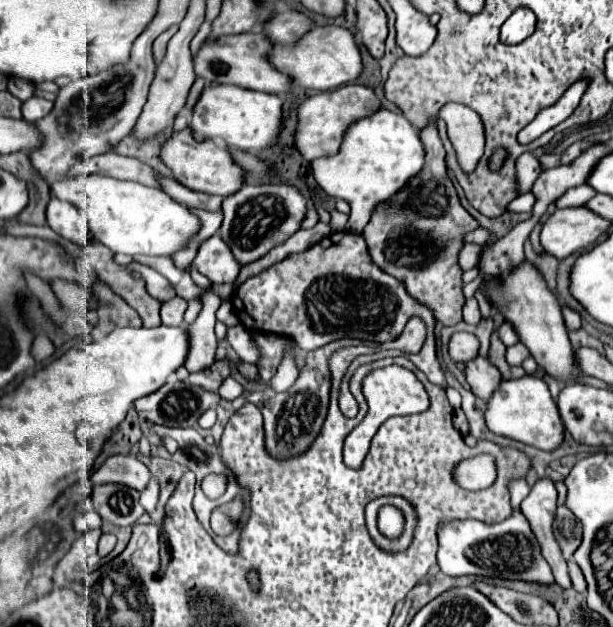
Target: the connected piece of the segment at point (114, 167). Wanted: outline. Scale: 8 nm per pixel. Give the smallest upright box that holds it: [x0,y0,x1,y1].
[68,152,162,188]

